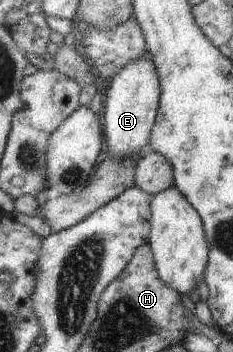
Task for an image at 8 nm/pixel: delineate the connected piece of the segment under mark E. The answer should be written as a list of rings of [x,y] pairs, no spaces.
[[[143,55],[129,61],[113,78],[103,103],[106,126],[107,155],[139,158],[150,151],[150,136],[154,129],[162,98],[158,68],[152,55]]]

